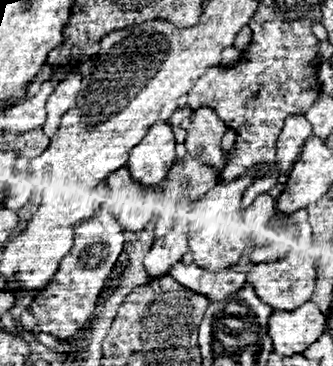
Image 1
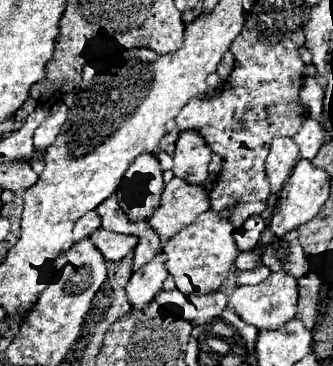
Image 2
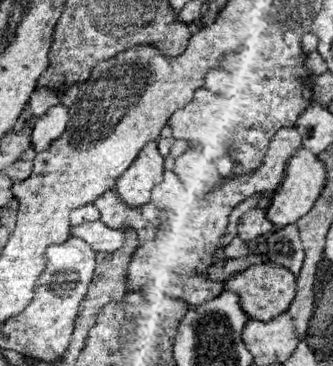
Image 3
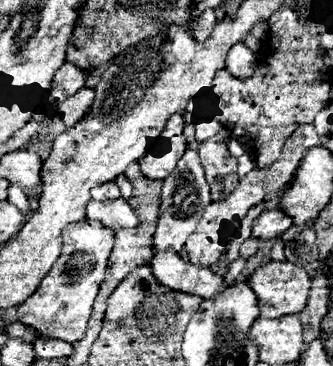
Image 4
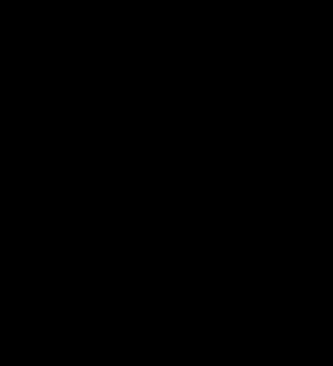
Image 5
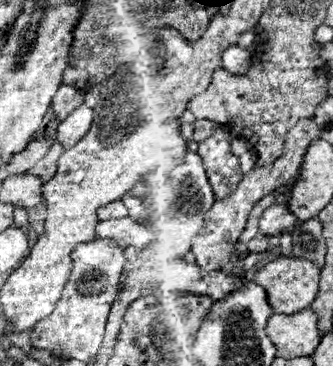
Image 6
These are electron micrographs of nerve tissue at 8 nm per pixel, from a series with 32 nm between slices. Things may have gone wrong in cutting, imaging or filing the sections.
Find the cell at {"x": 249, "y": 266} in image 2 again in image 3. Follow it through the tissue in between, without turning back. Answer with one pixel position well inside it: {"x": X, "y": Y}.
{"x": 237, "y": 249}

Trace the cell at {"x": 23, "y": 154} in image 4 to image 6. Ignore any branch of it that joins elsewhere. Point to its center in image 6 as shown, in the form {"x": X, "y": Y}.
{"x": 24, "y": 191}

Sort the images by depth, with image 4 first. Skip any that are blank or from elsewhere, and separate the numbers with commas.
4, 6, 3, 1, 2

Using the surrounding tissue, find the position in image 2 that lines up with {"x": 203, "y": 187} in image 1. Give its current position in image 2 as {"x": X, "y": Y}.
{"x": 193, "y": 212}

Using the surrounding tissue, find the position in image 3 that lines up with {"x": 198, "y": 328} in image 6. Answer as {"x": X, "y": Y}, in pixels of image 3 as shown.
{"x": 173, "y": 331}

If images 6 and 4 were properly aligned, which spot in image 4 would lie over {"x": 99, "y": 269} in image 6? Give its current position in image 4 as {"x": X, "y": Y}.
{"x": 89, "y": 250}

